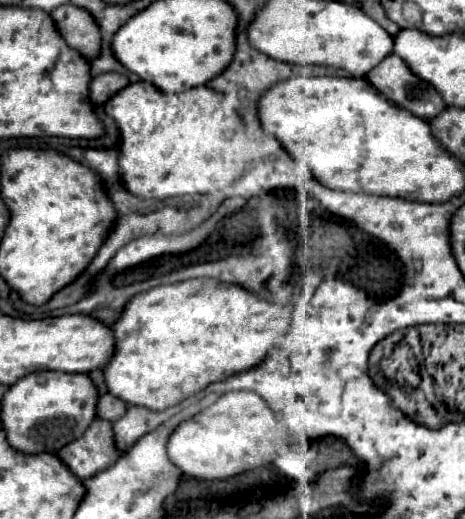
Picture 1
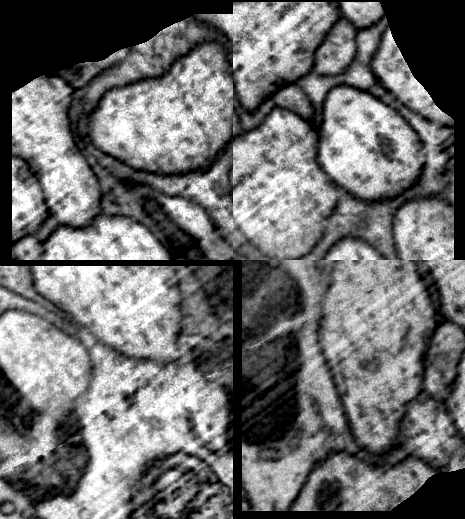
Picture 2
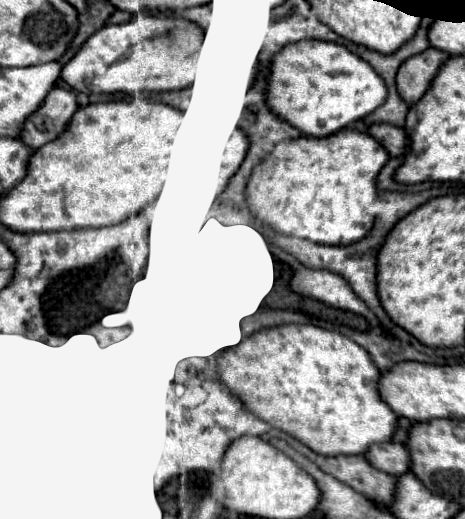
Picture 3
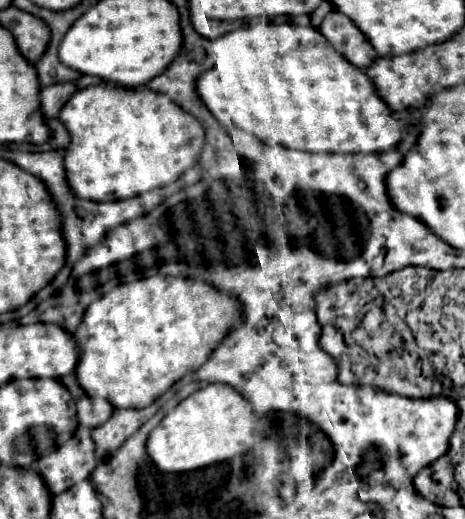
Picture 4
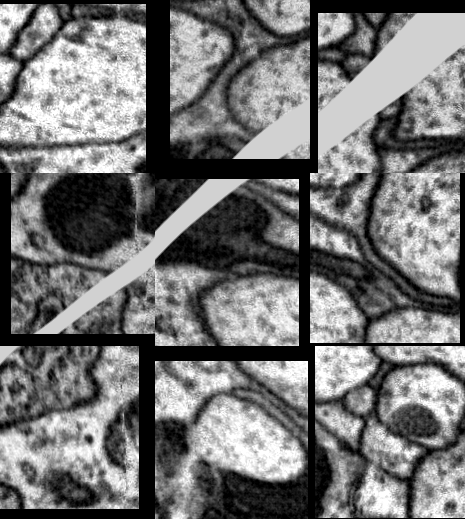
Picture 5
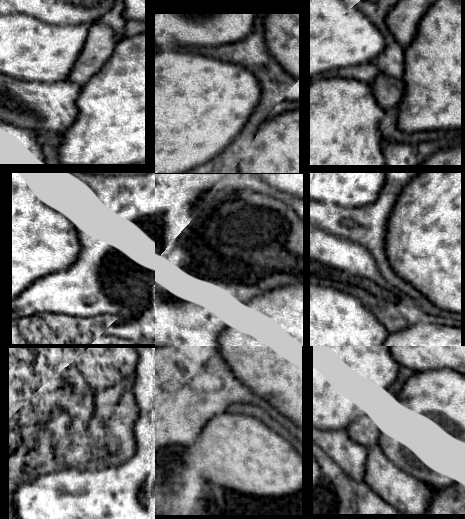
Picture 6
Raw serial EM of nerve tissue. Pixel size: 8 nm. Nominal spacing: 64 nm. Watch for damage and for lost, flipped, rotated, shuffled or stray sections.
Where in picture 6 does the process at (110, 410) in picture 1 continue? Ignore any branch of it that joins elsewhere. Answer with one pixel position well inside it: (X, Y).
(366, 430)

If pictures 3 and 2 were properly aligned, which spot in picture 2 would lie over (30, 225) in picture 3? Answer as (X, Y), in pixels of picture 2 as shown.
(352, 417)

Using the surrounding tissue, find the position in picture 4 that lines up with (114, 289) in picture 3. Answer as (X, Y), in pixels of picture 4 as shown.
(300, 215)

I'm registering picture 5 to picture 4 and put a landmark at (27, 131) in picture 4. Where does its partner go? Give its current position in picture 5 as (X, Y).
(407, 128)

